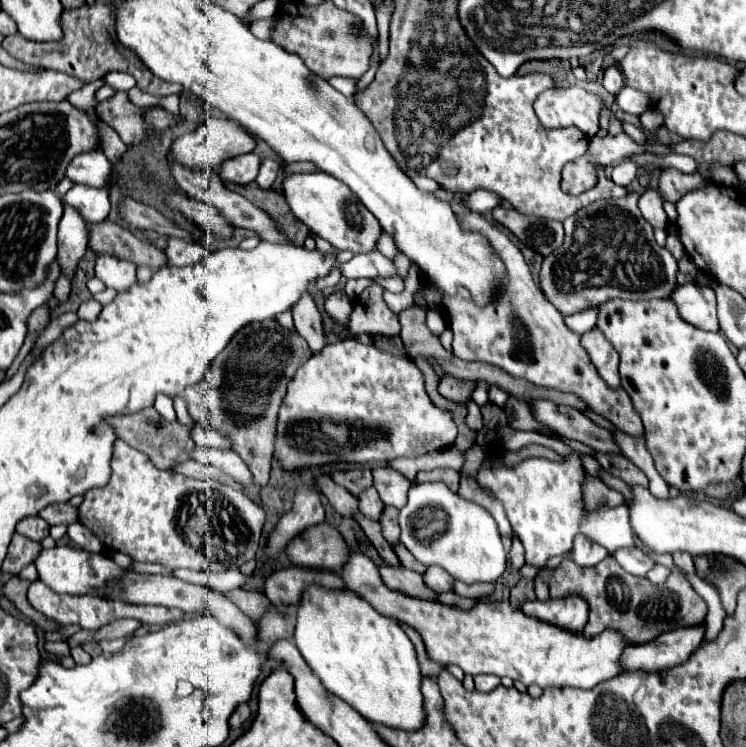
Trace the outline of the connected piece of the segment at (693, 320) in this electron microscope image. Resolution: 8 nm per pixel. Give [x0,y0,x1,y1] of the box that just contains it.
[670,283,720,331]

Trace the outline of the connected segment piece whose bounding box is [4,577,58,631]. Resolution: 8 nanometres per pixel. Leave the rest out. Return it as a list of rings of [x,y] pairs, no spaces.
[[[12,577],[6,585],[4,585],[4,597],[8,597],[28,619],[32,619],[36,625],[40,625],[44,631],[52,631],[56,629],[58,625],[46,625],[46,619],[42,619],[42,615],[38,615],[28,599],[26,599],[26,589],[28,589],[28,581],[20,579],[20,577]]]

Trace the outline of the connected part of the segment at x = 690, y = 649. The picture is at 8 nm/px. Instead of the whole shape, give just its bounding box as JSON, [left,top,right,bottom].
[622,627,706,671]

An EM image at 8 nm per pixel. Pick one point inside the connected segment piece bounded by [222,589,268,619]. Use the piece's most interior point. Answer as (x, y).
(253, 603)

